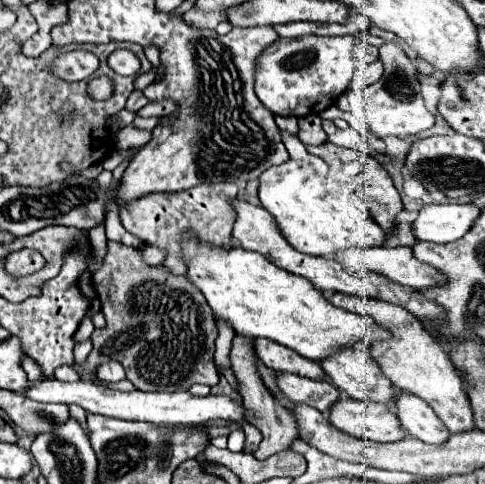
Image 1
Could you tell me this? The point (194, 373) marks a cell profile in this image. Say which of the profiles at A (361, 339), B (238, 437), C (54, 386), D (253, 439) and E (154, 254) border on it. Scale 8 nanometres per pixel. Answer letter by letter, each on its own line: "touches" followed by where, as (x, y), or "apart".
A: touches (202, 294)
B: apart
C: touches (162, 391)
D: apart
E: touches (146, 261)

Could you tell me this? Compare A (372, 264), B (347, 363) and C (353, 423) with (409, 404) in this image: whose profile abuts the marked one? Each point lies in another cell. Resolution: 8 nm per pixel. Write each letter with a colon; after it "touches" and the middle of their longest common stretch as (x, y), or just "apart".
A: apart
B: touches (394, 400)
C: touches (399, 421)

